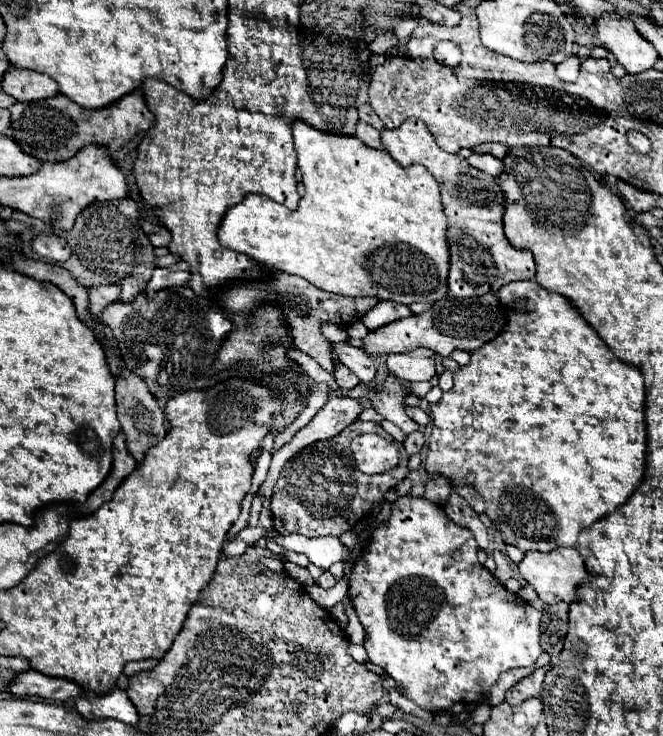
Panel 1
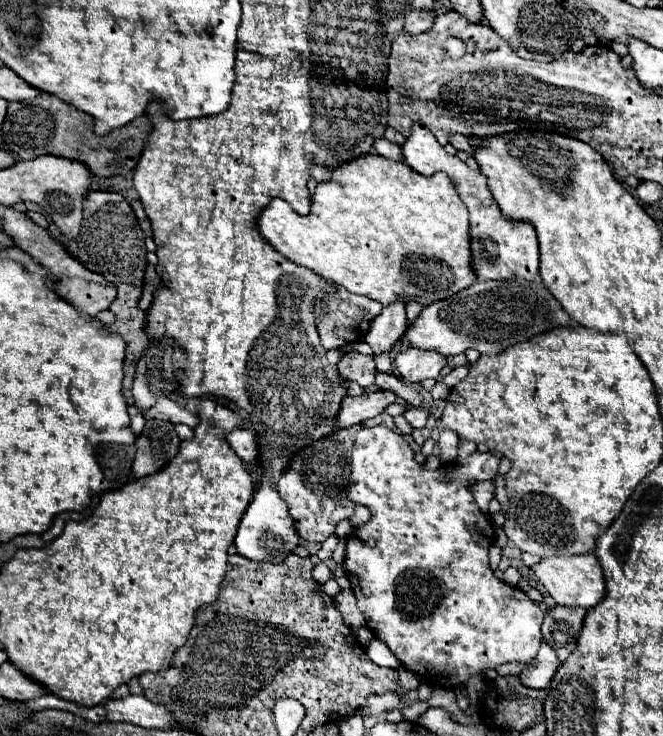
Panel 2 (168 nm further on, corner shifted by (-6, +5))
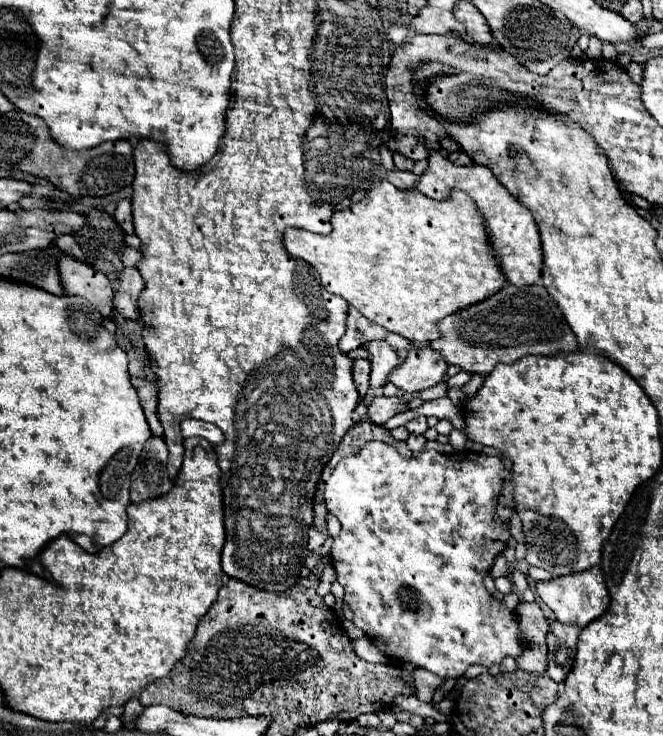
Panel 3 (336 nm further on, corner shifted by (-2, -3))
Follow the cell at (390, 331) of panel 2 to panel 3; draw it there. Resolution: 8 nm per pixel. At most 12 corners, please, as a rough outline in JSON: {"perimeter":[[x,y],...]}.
{"perimeter":[[385,340],[369,342],[371,388],[387,384],[399,364],[397,352]]}

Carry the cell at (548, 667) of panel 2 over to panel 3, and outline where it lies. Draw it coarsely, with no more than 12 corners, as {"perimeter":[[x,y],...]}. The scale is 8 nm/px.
{"perimeter":[[519,602],[517,666],[547,670],[549,622],[537,602]]}

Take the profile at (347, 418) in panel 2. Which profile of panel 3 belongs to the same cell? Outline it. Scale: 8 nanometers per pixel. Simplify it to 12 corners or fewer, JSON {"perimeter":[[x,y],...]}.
{"perimeter":[[377,396],[367,414],[375,424],[385,424],[407,408],[399,396]]}

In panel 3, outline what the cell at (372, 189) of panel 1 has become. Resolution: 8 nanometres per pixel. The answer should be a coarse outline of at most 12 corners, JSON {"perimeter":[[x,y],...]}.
{"perimeter":[[383,180],[289,254],[411,342],[507,278],[475,202]]}

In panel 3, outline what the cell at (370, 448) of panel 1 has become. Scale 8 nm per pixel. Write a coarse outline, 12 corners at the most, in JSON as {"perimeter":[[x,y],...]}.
{"perimeter":[[369,442],[325,482],[353,624],[441,678],[521,654],[513,470]]}

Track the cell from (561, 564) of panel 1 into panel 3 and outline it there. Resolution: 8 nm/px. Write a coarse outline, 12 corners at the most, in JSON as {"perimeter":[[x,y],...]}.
{"perimeter":[[599,566],[537,582],[559,622],[585,628],[611,602]]}

